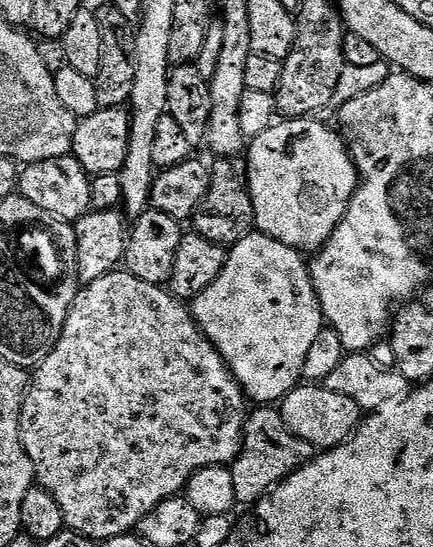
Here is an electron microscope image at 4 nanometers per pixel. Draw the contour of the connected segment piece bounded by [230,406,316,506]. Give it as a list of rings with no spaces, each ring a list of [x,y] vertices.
[[[260,406],[247,415],[241,432],[241,446],[230,469],[235,498],[239,505],[250,506],[265,495],[273,484],[280,483],[289,473],[307,464],[316,455],[312,444],[297,438],[285,426],[279,411],[272,406]]]

